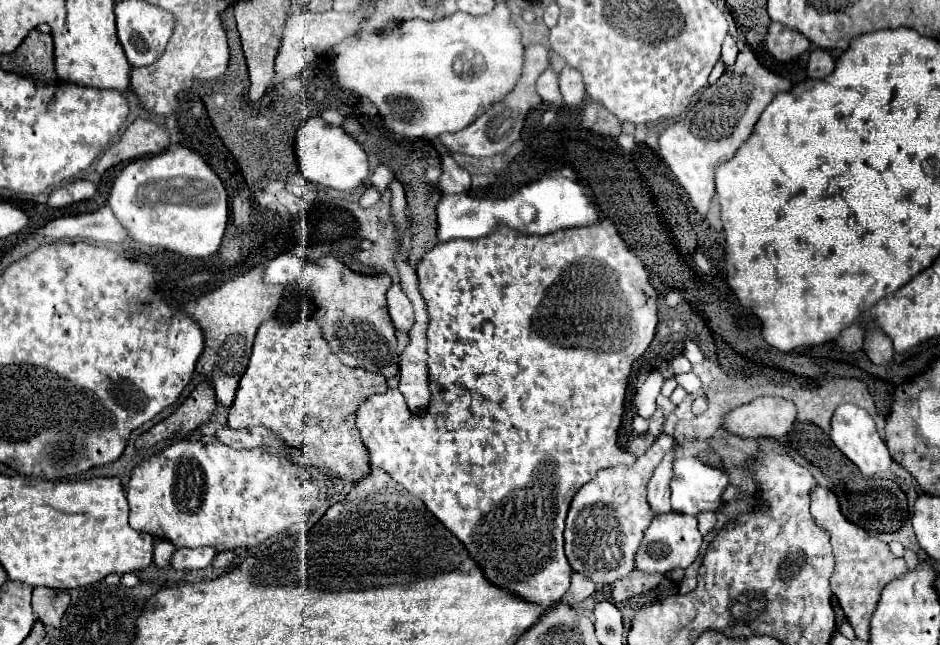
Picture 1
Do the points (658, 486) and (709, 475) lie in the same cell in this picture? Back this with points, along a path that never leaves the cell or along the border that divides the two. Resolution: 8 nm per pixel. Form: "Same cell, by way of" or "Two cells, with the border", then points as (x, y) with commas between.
Two cells, with the border (672, 511), (672, 506), (670, 503), (670, 483), (673, 477), (672, 463), (674, 463), (674, 459), (676, 458)

